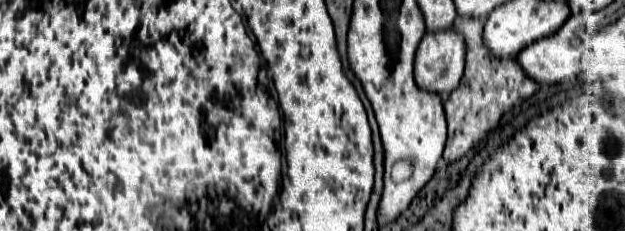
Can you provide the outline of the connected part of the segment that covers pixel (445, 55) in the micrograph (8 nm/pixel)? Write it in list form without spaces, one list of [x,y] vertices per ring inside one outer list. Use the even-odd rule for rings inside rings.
[[[446,28],[440,32],[426,32],[418,46],[416,64],[414,64],[414,78],[416,78],[418,88],[436,92],[440,96],[448,96],[452,92],[452,88],[456,88],[456,84],[460,84],[460,80],[462,80],[464,56],[466,56],[464,36],[460,32],[456,32],[454,28]]]

